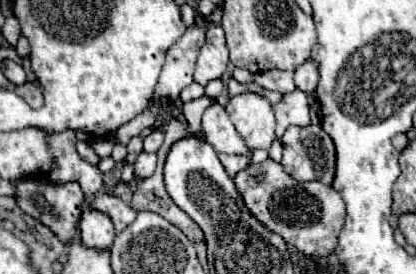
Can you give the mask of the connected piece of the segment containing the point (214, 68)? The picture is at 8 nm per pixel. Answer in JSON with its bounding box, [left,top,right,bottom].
[193,25,227,85]

